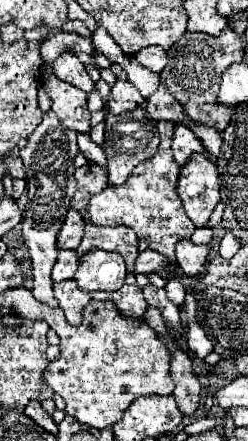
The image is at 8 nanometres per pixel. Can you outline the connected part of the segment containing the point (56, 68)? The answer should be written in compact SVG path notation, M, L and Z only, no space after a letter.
M67 50L67 52L63 52L55 62L53 62L53 72L55 72L55 76L59 78L59 80L65 80L65 82L71 82L71 84L75 84L77 88L81 88L83 92L91 92L93 90L93 80L89 78L89 74L87 74L87 70L85 70L85 66L79 62L79 58L71 52L71 50Z

